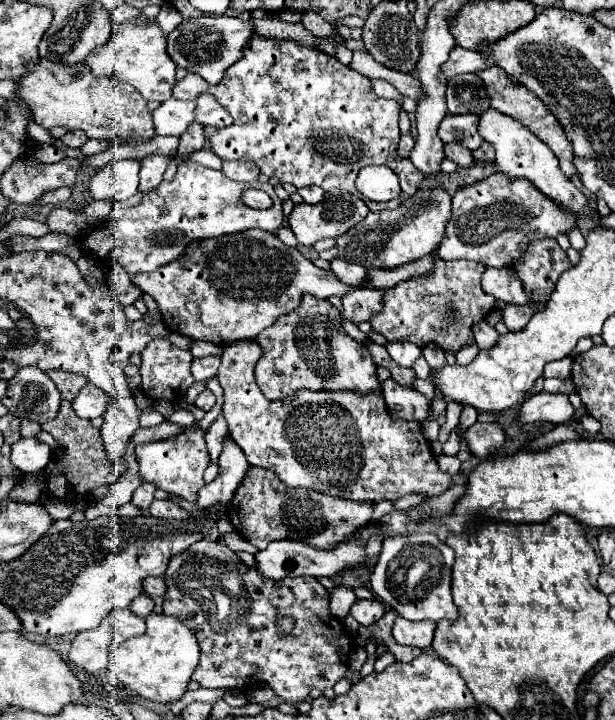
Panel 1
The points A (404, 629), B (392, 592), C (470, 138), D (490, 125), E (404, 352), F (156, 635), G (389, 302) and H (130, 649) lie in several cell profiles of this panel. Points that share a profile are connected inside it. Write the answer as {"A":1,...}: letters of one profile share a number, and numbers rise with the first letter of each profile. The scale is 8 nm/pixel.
{"A":1,"B":2,"C":3,"D":4,"E":5,"F":6,"G":7,"H":6}

